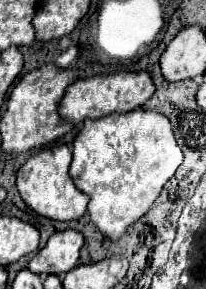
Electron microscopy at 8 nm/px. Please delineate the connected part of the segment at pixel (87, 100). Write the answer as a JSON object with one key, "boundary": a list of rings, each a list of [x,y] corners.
{"boundary":[[[118,72],[118,74],[108,74],[108,76],[92,76],[92,78],[80,78],[72,82],[60,104],[58,104],[58,114],[66,118],[72,126],[80,126],[84,120],[92,118],[102,118],[112,112],[130,112],[134,108],[140,108],[154,92],[154,84],[150,74],[146,72]]]}

